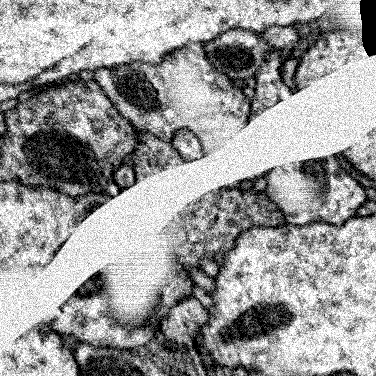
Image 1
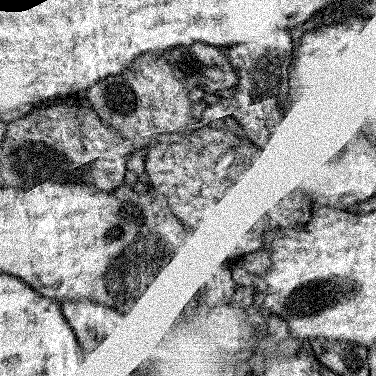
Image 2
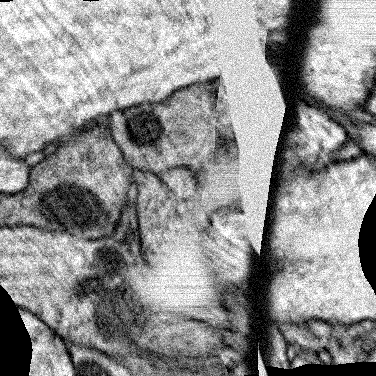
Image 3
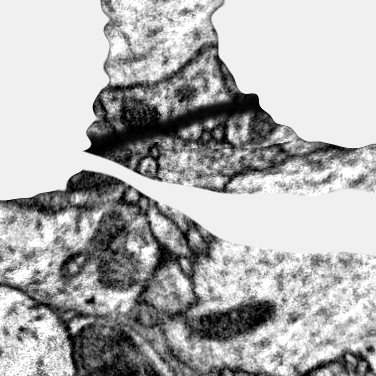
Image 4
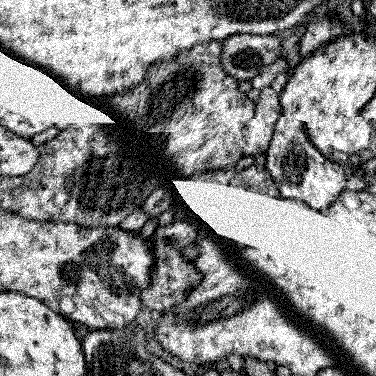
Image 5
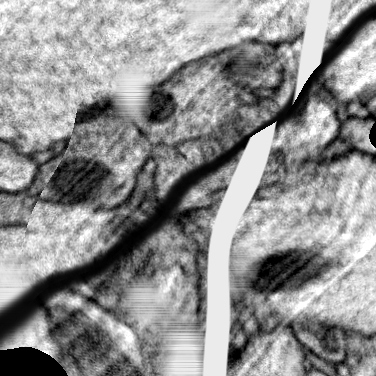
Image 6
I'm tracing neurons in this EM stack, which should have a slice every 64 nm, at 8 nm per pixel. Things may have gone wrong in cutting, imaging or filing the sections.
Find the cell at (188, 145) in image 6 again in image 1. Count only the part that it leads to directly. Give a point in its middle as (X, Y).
(186, 143)

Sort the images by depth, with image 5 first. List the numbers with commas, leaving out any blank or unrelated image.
5, 4, 1, 3, 6, 2

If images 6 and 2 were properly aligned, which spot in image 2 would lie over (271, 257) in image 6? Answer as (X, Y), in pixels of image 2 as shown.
(294, 289)

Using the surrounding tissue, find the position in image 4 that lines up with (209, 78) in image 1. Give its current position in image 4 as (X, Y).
(208, 96)

